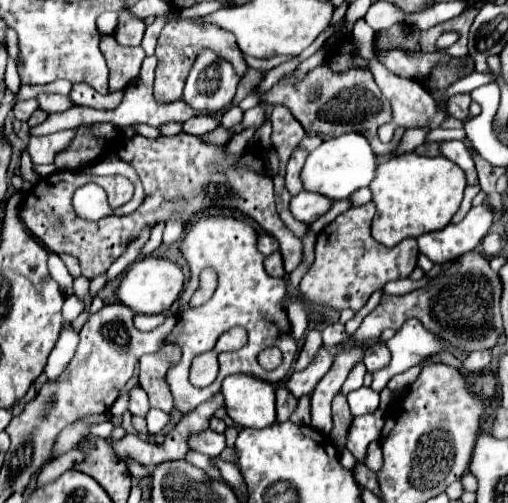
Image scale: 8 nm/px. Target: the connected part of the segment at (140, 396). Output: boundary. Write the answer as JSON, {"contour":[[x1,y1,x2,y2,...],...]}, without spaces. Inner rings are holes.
{"contour":[[131,388,131,400,129,400,129,412,133,416,141,416,145,418,147,412,149,412,149,400,147,400,147,394,143,390,137,390,137,388]]}

